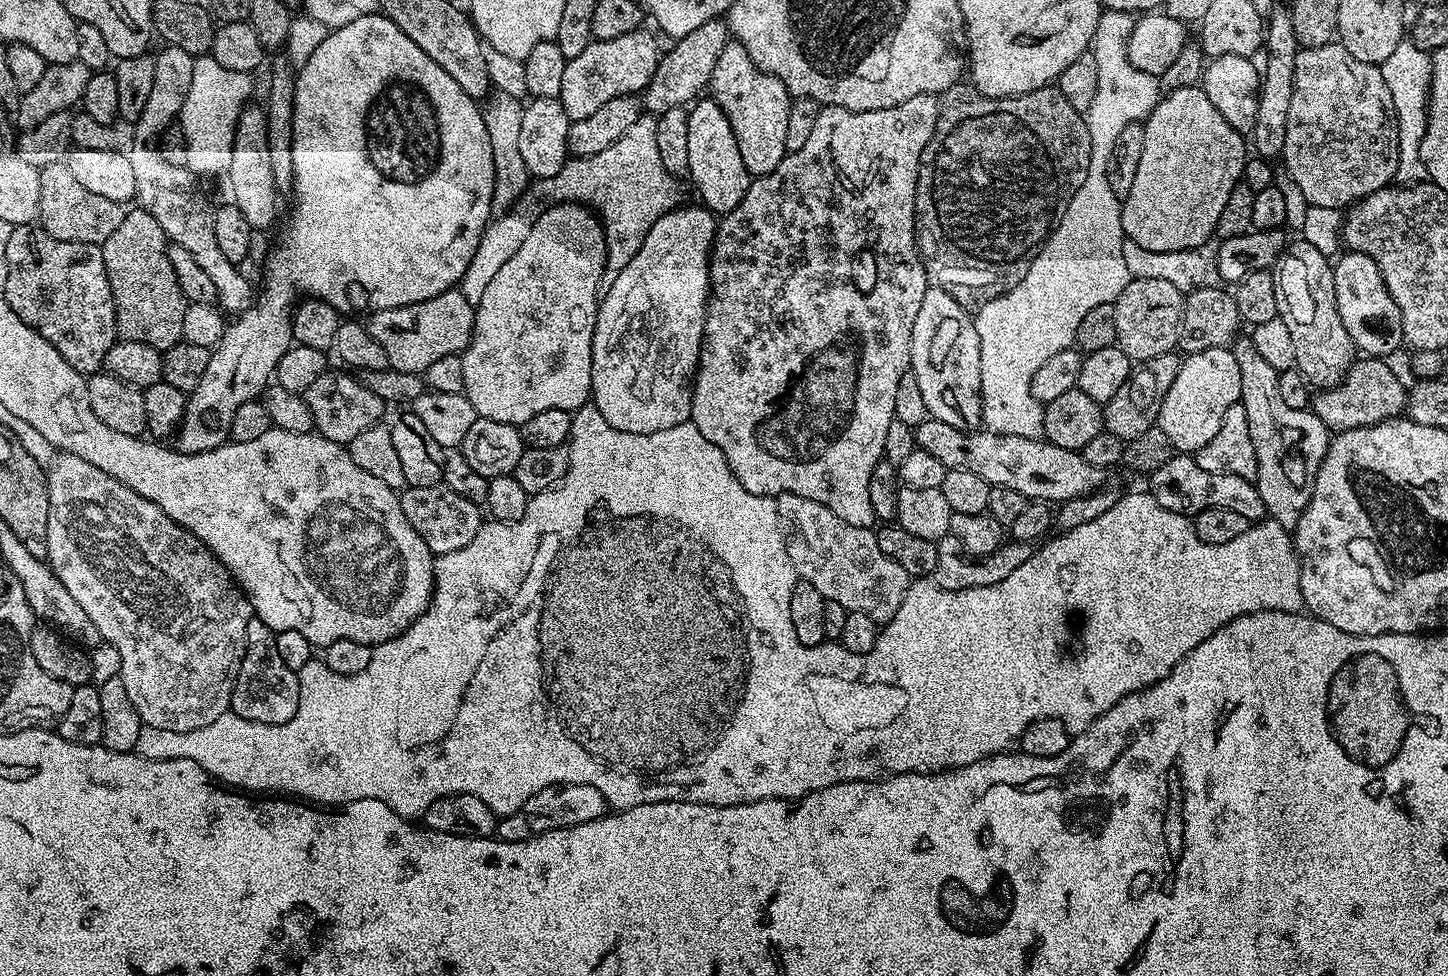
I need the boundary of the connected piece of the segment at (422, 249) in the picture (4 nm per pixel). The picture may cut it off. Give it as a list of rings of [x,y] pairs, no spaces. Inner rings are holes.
[[[373,14],[370,16],[359,16],[354,18],[354,22],[350,22],[341,28],[333,28],[328,33],[328,37],[320,46],[314,50],[314,54],[310,56],[310,60],[298,68],[296,72],[296,89],[294,90],[294,138],[292,139],[292,149],[294,150],[294,170],[292,171],[291,195],[296,195],[296,205],[292,208],[292,213],[288,216],[288,225],[284,228],[284,233],[280,236],[280,241],[275,241],[274,247],[271,249],[270,255],[267,257],[266,265],[268,269],[264,272],[264,289],[259,289],[258,295],[255,297],[254,303],[235,317],[236,320],[227,325],[224,329],[224,336],[220,339],[219,344],[212,349],[212,357],[210,358],[210,366],[206,366],[206,374],[202,376],[202,382],[198,382],[198,386],[188,396],[188,412],[184,416],[183,422],[180,424],[180,430],[174,437],[175,451],[183,452],[184,455],[198,454],[199,452],[209,452],[215,448],[220,448],[229,439],[228,427],[230,422],[234,422],[234,414],[238,410],[238,406],[242,406],[242,402],[250,402],[257,399],[268,387],[273,379],[276,367],[278,366],[278,358],[282,358],[282,354],[286,354],[286,350],[293,347],[292,327],[294,321],[294,309],[297,307],[301,297],[315,298],[326,302],[330,306],[334,306],[334,310],[341,314],[360,314],[356,312],[364,312],[363,314],[371,314],[378,310],[390,310],[398,306],[410,306],[418,302],[426,302],[426,298],[434,298],[443,292],[453,291],[459,285],[460,279],[466,274],[466,266],[470,266],[470,258],[474,258],[474,250],[478,246],[478,242],[482,238],[484,229],[490,223],[490,217],[493,215],[492,195],[494,194],[494,154],[490,150],[490,134],[486,134],[486,122],[481,105],[477,101],[470,98],[470,94],[466,94],[466,90],[462,90],[462,86],[458,86],[458,82],[454,82],[454,78],[450,78],[450,74],[446,74],[446,70],[442,70],[442,66],[438,66],[438,62],[434,62],[434,58],[430,58],[430,54],[426,54],[426,50],[421,50],[415,44],[410,42],[410,38],[406,38],[406,34],[402,34],[402,30],[398,30],[398,26],[389,16],[383,14]]]

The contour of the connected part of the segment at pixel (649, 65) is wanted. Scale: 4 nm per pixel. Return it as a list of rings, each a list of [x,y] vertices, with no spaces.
[[[644,31],[622,34],[622,38],[593,39],[578,58],[568,61],[562,74],[562,90],[558,99],[569,121],[590,118],[590,114],[619,96],[643,93],[650,78],[654,78],[654,70],[660,65],[662,55],[656,36]]]

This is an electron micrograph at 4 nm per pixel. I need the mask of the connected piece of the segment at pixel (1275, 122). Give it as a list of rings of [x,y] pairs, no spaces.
[[[1276,10],[1267,17],[1263,47],[1266,49],[1268,57],[1266,58],[1266,70],[1259,77],[1257,118],[1250,133],[1250,144],[1251,147],[1252,144],[1256,147],[1254,149],[1255,155],[1262,156],[1265,160],[1272,162],[1275,161],[1275,156],[1277,159],[1283,155],[1286,146],[1286,118],[1290,118],[1290,98],[1294,94],[1294,66],[1296,65],[1296,56],[1301,50],[1298,38],[1294,34],[1291,11],[1279,12]]]

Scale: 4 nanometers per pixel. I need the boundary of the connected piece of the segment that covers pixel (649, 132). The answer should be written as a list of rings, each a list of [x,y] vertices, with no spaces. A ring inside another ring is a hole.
[[[641,119],[614,146],[602,150],[602,154],[578,156],[569,159],[550,178],[539,181],[536,192],[546,202],[571,202],[587,206],[604,225],[604,237],[608,246],[608,260],[604,263],[605,285],[614,278],[638,254],[644,240],[665,212],[677,207],[680,192],[676,189],[677,177],[669,172],[658,152],[656,126],[651,119]]]

